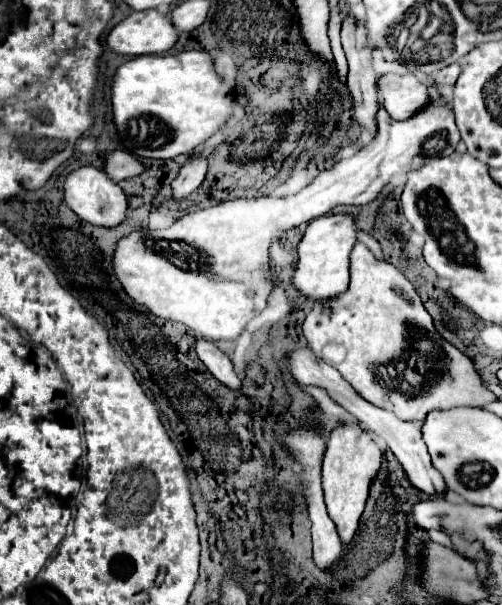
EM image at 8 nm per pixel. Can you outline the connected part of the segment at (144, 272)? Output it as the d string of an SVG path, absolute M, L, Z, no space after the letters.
M441 98L437 104L429 102L423 110L403 122L387 118L387 112L379 108L377 128L377 136L371 140L371 144L355 152L351 158L339 160L331 170L321 172L309 186L289 198L237 198L207 210L187 212L169 228L131 232L129 236L121 238L115 244L111 268L123 286L123 292L139 306L145 306L151 314L163 320L181 322L205 340L235 340L245 330L247 322L267 306L267 298L273 288L267 266L273 236L283 234L285 230L291 230L299 224L311 222L327 214L337 204L359 206L375 200L385 190L393 174L407 174L407 170L423 166L433 156L453 154L459 142L453 110L445 98Z

